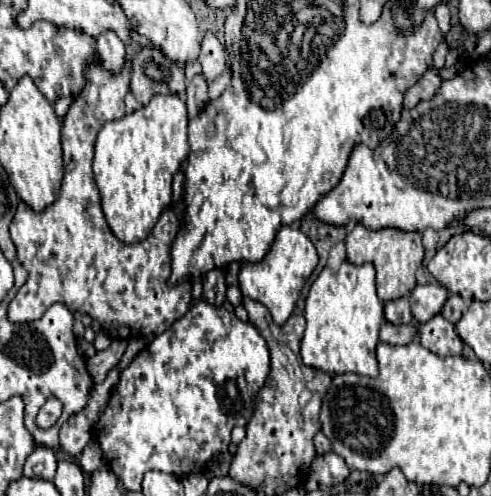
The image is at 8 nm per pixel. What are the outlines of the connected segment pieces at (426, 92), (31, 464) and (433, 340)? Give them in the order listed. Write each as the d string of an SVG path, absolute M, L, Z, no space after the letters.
M430 68L408 92L406 92L406 98L404 98L404 108L414 108L420 100L430 100L432 96L436 96L440 84L442 84L442 78L438 74L440 70L438 68Z
M36 446L36 450L26 458L24 476L54 480L54 474L56 474L56 456L54 456L54 452L46 446Z
M442 314L434 316L426 324L418 326L420 344L438 356L460 356L464 352L464 342L456 334L454 324L450 324Z

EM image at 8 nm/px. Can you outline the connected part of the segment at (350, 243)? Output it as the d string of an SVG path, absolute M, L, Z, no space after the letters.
M356 224L356 228L346 236L346 254L352 264L372 262L376 266L378 298L388 302L400 296L408 296L416 286L414 274L422 266L424 246L422 246L422 236L418 232L404 232L398 228L382 228L372 232L366 230L362 224Z

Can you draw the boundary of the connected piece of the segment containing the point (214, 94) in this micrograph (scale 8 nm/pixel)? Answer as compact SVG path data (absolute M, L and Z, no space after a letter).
M222 74L222 76L218 76L212 84L210 84L210 88L208 88L208 96L214 100L214 98L218 98L222 92L224 92L224 88L230 84L230 74Z

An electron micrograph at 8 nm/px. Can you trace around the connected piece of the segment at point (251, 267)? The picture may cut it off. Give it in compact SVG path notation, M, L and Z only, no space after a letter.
M282 226L276 234L276 240L270 246L270 252L260 262L242 262L242 268L238 274L240 290L244 296L256 302L262 302L270 310L274 322L282 326L290 318L296 306L300 288L310 278L316 264L318 264L318 254L310 238L296 226Z

